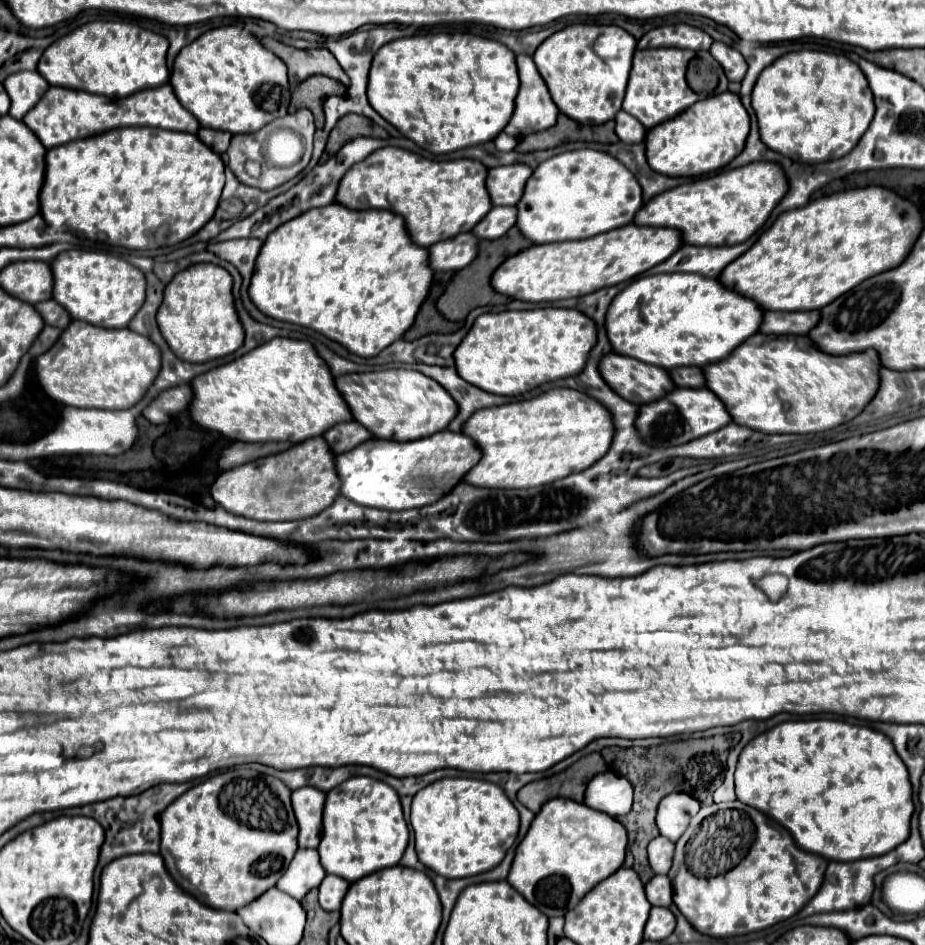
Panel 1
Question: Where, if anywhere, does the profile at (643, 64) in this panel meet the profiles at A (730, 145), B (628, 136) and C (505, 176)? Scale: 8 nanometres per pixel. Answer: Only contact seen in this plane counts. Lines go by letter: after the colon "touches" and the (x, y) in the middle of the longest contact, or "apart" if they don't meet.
A: touches (676, 115)
B: touches (635, 118)
C: apart

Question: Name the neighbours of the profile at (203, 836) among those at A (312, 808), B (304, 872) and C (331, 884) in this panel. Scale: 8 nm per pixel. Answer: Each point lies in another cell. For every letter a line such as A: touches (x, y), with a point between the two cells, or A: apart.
A: touches (295, 819)
B: touches (287, 866)
C: apart

